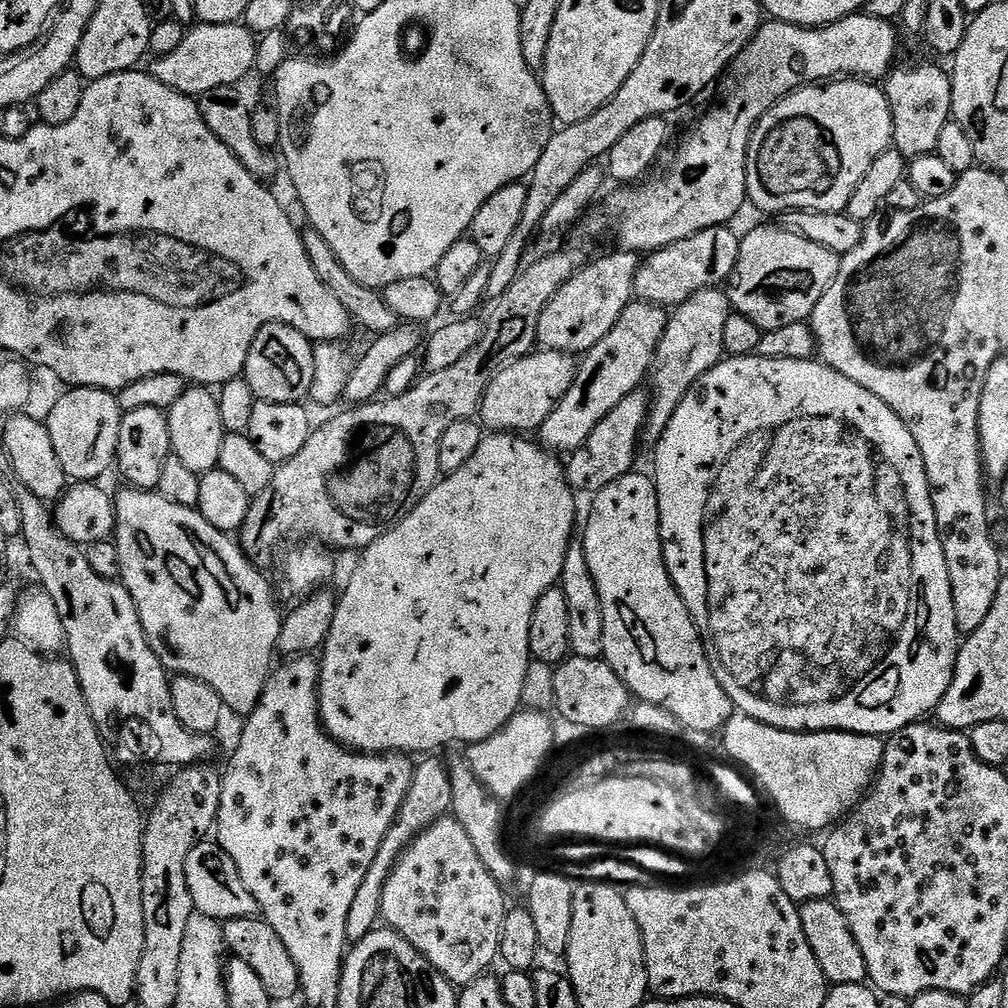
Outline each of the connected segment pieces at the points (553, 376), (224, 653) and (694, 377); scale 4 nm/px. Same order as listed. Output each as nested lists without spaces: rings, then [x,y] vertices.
[[[533,350],[506,366],[490,382],[480,403],[478,420],[492,434],[532,434],[550,418],[576,380],[578,360],[567,352]]]
[[[124,486],[120,493],[115,493],[114,503],[116,506],[114,543],[118,546],[120,580],[133,596],[134,606],[137,607],[138,618],[141,619],[142,630],[145,631],[145,638],[148,640],[149,646],[153,648],[154,654],[161,660],[169,673],[193,676],[206,682],[206,686],[210,686],[210,690],[219,694],[225,707],[231,713],[234,711],[241,716],[247,716],[262,698],[265,682],[272,672],[272,658],[276,656],[278,634],[281,633],[283,624],[282,612],[279,612],[276,606],[272,588],[261,573],[263,571],[249,560],[239,543],[229,533],[210,526],[210,522],[206,522],[206,518],[202,518],[202,514],[197,509],[178,506],[178,502],[170,502],[166,498],[162,498],[155,490],[131,486]]]
[[[703,288],[698,294],[686,298],[669,315],[668,326],[664,331],[662,342],[656,351],[650,373],[652,384],[648,423],[644,426],[643,439],[655,442],[666,430],[670,418],[674,418],[674,410],[682,402],[682,398],[715,364],[719,364],[725,355],[724,342],[726,318],[732,316],[734,309],[727,291],[720,288]]]

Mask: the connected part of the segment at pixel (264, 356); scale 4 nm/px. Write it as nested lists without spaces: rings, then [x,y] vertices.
[[[265,324],[264,329],[254,338],[242,376],[243,379],[247,380],[250,390],[254,390],[257,401],[298,404],[311,393],[312,383],[315,380],[315,370],[313,341],[308,340],[301,332],[285,324]]]

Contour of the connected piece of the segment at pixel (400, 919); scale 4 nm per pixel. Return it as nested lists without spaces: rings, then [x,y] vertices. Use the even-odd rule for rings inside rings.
[[[445,818],[430,825],[429,828],[400,855],[400,860],[394,866],[390,878],[386,878],[386,890],[382,890],[380,915],[383,923],[387,925],[387,927],[393,928],[402,938],[406,938],[406,942],[410,942],[410,946],[414,946],[414,950],[418,950],[418,954],[422,954],[422,958],[426,958],[426,962],[430,962],[430,966],[434,966],[434,970],[441,972],[452,985],[463,986],[473,984],[479,976],[485,975],[485,973],[491,969],[488,967],[490,967],[492,963],[497,963],[500,954],[502,922],[504,921],[504,913],[506,911],[504,892],[505,889],[490,874],[490,870],[486,870],[486,866],[482,866],[482,858],[478,858],[478,854],[474,851],[474,845],[470,843],[470,838],[466,835],[466,830],[462,830],[462,826],[455,818]]]

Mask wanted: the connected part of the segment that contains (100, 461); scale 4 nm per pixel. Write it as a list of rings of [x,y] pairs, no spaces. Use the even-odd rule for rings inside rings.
[[[73,387],[53,406],[52,413],[46,416],[50,442],[54,442],[54,454],[58,454],[69,481],[99,481],[99,476],[115,465],[121,415],[119,399],[103,388]]]

